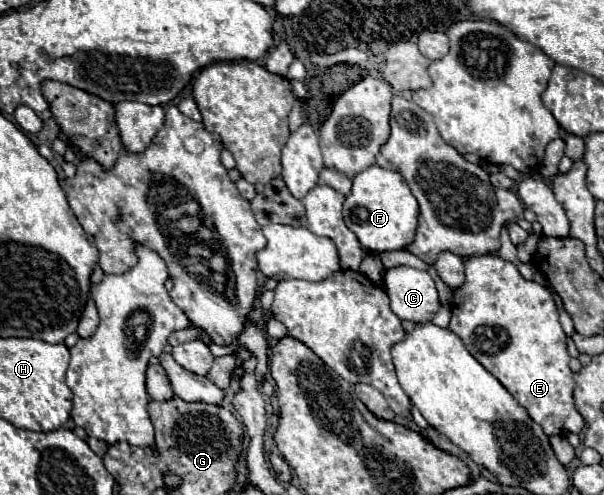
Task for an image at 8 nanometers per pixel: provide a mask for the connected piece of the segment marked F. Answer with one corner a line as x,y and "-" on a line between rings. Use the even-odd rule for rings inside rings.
372,165
354,177
352,191
344,201
342,213
346,227
358,237
366,251
400,251
414,239
418,223
418,201
410,193
400,173

